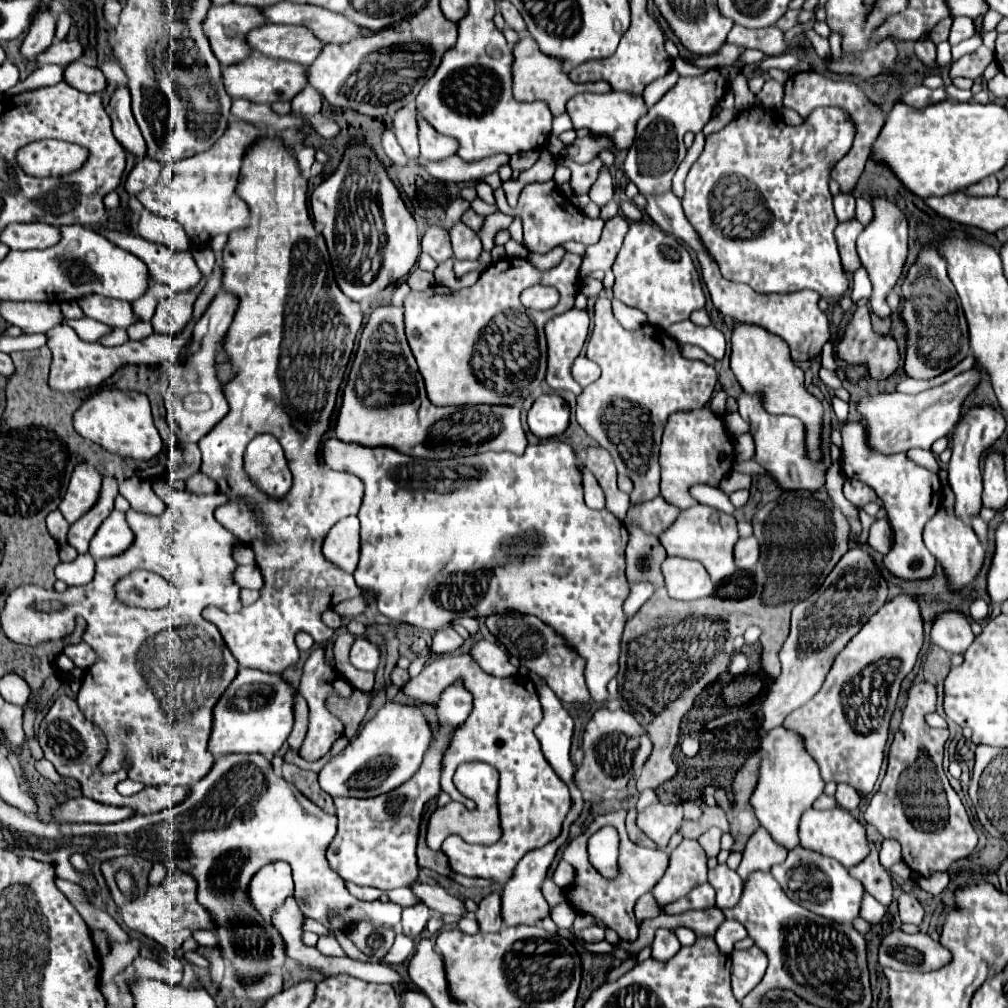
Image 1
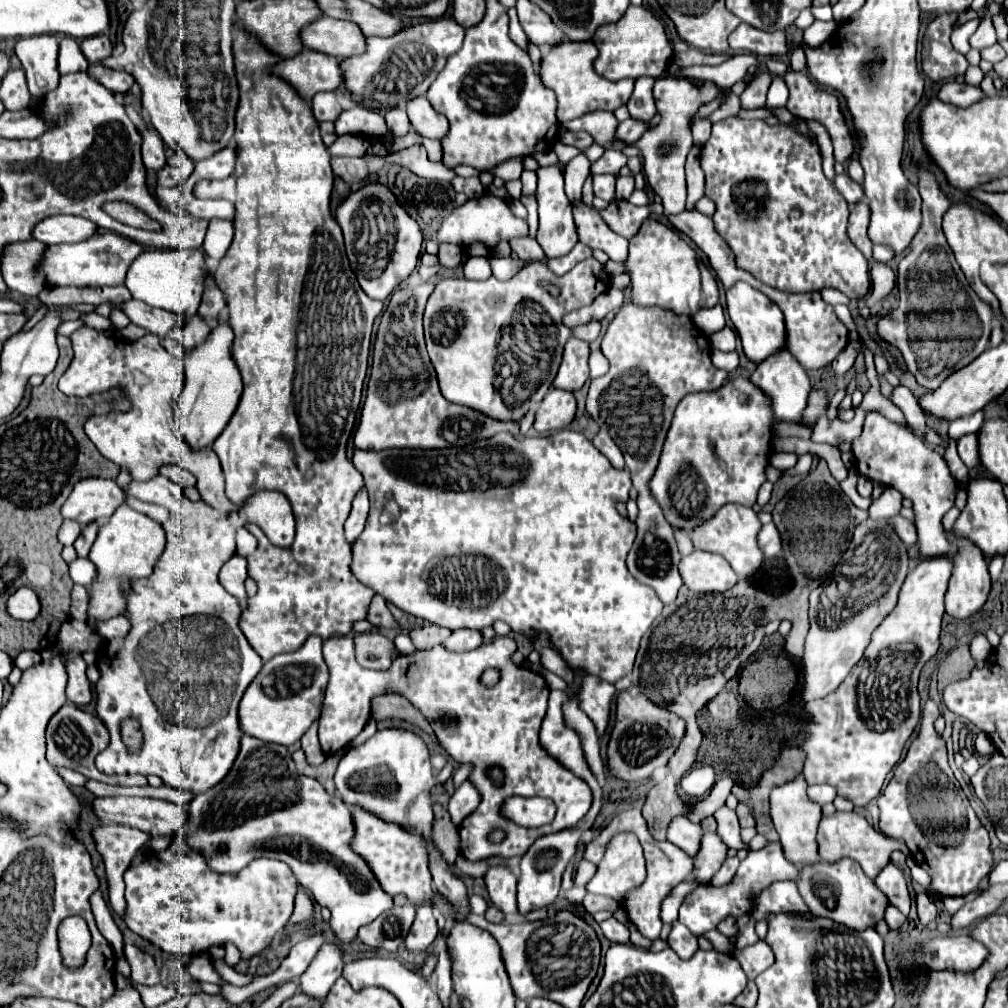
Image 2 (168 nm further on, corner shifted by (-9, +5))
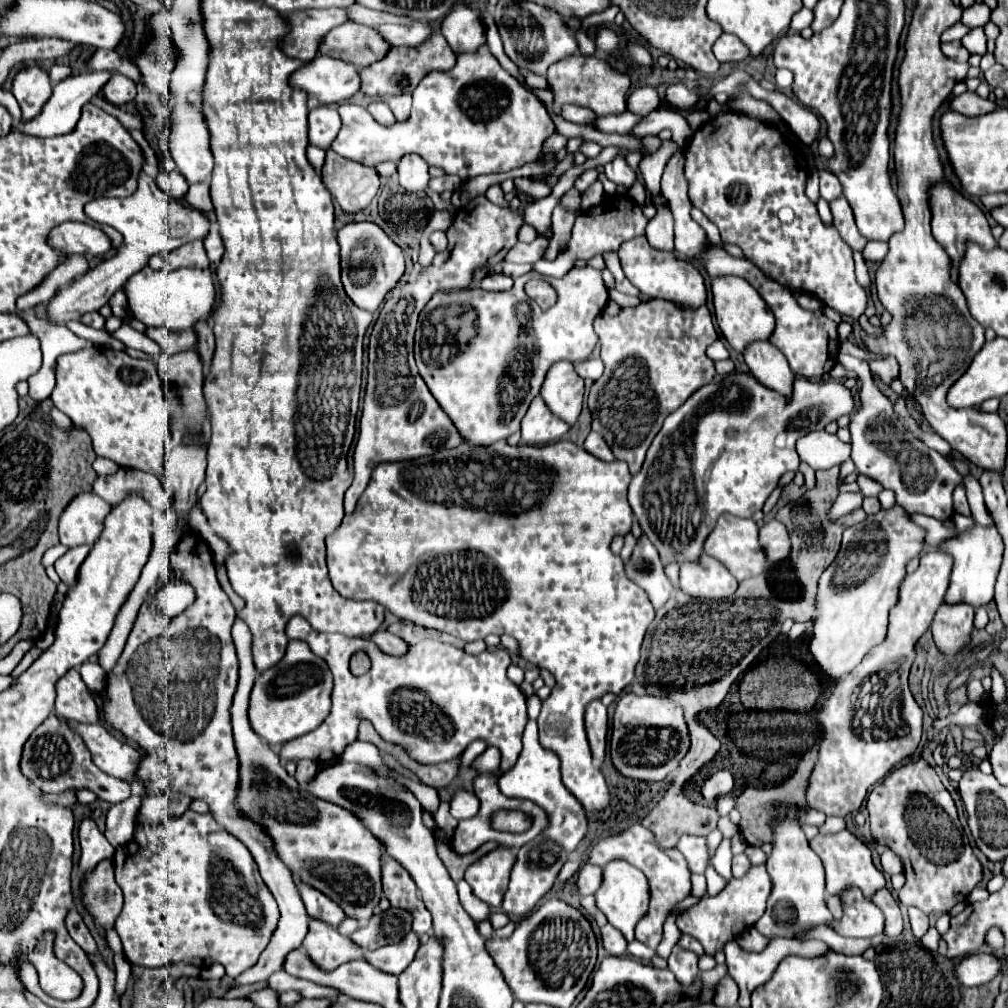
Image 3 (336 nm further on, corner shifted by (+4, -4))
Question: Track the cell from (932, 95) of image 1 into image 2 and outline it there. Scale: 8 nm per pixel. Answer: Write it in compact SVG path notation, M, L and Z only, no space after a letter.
M950 80L942 86L938 98L948 102L948 104L956 104L960 108L968 108L976 102L980 102L986 94L982 92L980 86L972 86L972 84L964 84L964 82L956 82L956 80Z

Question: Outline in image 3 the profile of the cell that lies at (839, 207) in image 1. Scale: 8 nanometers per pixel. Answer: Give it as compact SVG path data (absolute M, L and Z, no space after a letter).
M821 169L819 171L819 179L821 179L821 197L825 201L835 201L837 197L843 195L843 185L839 183L835 173Z

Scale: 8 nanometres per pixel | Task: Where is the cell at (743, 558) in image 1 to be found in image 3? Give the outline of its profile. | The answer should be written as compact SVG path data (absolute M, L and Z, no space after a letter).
M769 521L759 529L759 543L767 551L767 561L777 563L787 559L791 551L791 541L785 531L785 525L779 521Z

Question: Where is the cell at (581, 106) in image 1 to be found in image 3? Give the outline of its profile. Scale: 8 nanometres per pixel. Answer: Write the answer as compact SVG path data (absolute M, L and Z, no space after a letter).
M635 87L627 97L627 111L635 115L647 115L661 105L661 97L653 87Z

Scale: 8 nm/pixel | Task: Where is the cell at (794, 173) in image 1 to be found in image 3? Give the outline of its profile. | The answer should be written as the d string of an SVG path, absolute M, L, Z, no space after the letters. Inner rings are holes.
M727 111L695 131L685 159L689 199L717 225L723 243L737 245L743 257L791 293L811 293L851 319L863 315L867 293L855 281L853 251L833 225L821 221L815 203L805 195L807 163L781 139L781 131L743 113ZM783 209L791 209L791 221L781 219Z

